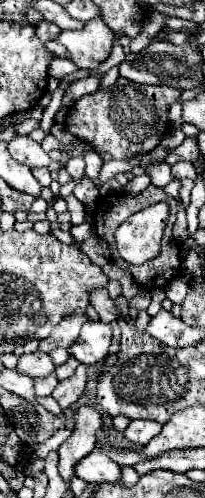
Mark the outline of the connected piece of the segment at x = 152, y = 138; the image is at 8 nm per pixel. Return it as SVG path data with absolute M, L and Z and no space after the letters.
M123 77L117 79L117 83L107 89L107 91L95 91L89 95L83 95L69 111L65 117L65 127L83 143L89 143L103 161L109 159L129 159L131 155L139 155L139 153L147 153L153 151L159 141L163 139L163 135L167 133L167 111L173 103L181 101L181 89L175 87L155 87L155 85L137 85L133 81L127 81Z

